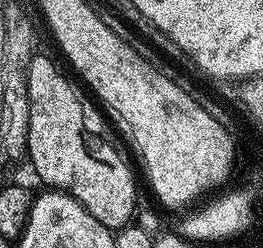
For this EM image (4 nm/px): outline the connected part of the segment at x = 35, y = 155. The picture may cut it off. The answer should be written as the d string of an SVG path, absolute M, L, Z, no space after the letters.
M32 55L27 66L29 116L26 159L51 190L66 192L97 222L118 230L132 223L135 212L135 176L123 156L107 140L87 129L87 116L75 88L47 56Z

